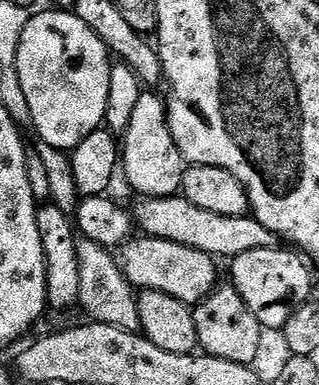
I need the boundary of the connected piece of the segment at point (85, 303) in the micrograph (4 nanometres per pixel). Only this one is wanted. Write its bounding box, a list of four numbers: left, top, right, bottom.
[78,238,141,332]

